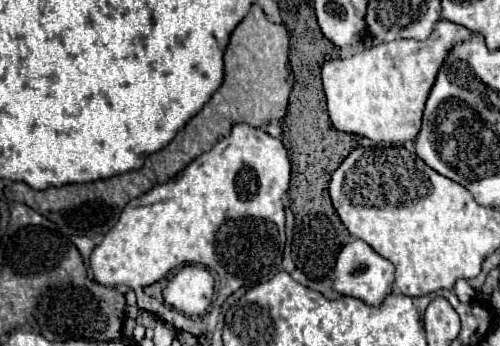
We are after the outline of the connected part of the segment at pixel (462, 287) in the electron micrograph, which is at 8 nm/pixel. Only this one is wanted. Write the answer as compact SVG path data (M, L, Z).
M459 279L459 281L455 283L453 293L459 297L459 301L461 301L461 303L471 303L471 301L473 301L473 297L475 297L475 291L473 291L473 289L469 287L469 283L467 283L467 281L463 281L463 279Z

